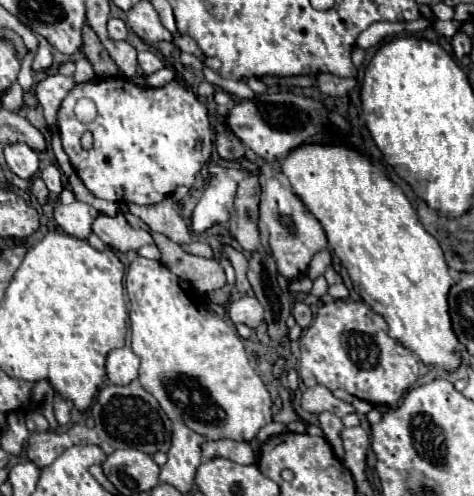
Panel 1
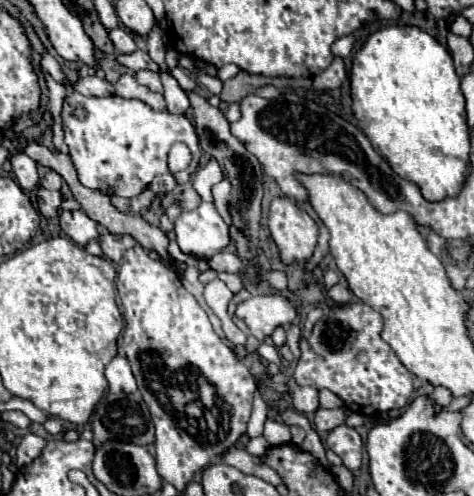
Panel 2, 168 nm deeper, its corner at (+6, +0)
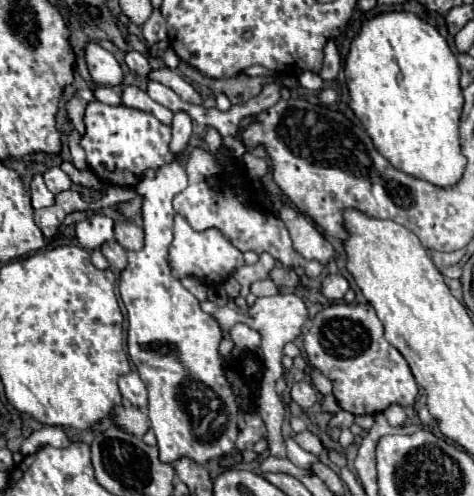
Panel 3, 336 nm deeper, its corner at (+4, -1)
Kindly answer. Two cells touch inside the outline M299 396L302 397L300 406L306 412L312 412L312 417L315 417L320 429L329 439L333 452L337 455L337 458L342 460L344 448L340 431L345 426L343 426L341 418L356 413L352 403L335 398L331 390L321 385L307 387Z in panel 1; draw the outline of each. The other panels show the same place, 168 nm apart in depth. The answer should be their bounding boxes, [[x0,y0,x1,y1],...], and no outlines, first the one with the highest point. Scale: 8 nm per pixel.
[[299,385,356,418],[315,411,345,460]]

